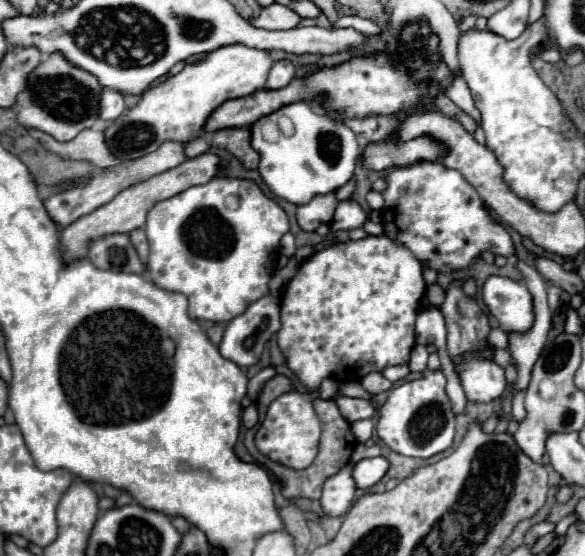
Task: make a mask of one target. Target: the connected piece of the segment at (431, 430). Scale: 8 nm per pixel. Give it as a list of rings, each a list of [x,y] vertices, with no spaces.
[[[417,344],[413,348],[413,356],[409,360],[411,372],[421,374],[421,378],[415,378],[411,382],[405,382],[397,388],[391,390],[387,402],[383,406],[375,404],[372,396],[364,390],[357,380],[341,381],[339,392],[343,396],[351,398],[363,398],[369,400],[379,416],[377,416],[377,434],[379,438],[393,450],[403,456],[413,456],[413,458],[429,458],[433,454],[439,454],[447,450],[453,444],[453,434],[455,434],[455,412],[451,408],[451,400],[445,392],[445,374],[441,370],[429,370],[427,366],[427,348]]]

